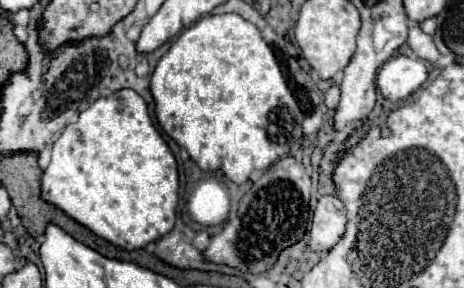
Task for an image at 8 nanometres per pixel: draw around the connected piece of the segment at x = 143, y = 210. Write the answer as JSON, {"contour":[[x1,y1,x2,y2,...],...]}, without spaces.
{"contour":[[118,90,110,98,98,98,76,122,64,128,52,146,50,166,42,174,42,200,122,250,144,248,174,228,178,206,176,160,154,128,146,102,134,90]]}

